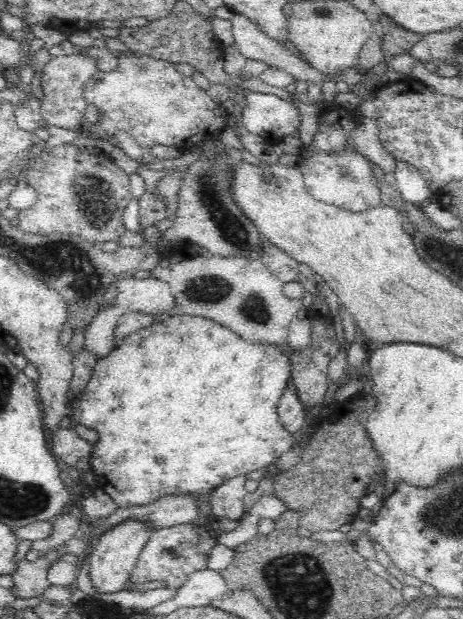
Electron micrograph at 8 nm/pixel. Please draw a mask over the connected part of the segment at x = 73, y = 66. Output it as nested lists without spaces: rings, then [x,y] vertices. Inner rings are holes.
[[[82,53],[52,56],[43,68],[41,87],[44,93],[41,102],[43,118],[47,124],[65,129],[79,128],[84,123],[84,110],[86,102],[83,92],[87,82],[98,71],[98,63],[89,55]]]

